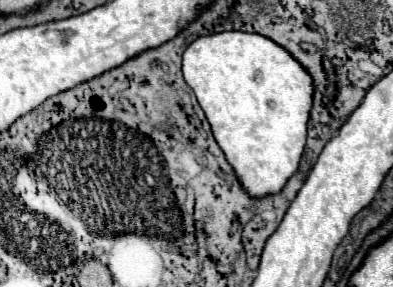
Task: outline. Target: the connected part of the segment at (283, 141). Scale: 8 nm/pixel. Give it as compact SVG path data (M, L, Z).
M220 32L198 38L184 52L182 72L212 126L218 146L236 170L244 190L258 198L280 192L296 172L306 144L306 124L314 94L310 74L282 46L260 34L248 32Z

